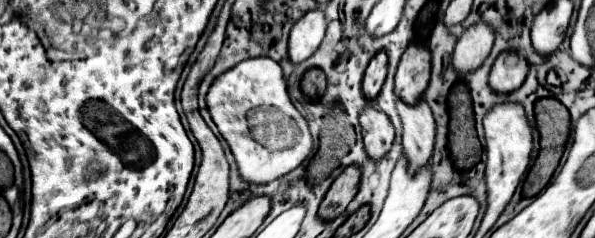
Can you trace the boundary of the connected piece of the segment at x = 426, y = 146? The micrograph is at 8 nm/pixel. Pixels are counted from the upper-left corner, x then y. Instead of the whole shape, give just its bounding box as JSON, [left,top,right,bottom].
[396,99,436,171]

